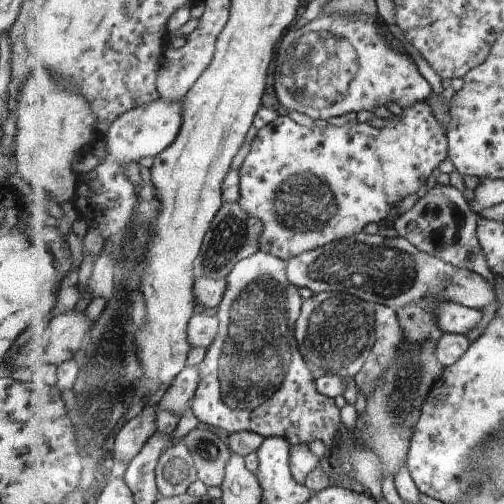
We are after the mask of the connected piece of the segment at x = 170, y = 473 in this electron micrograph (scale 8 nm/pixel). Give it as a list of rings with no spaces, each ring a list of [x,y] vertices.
[[[178,443],[163,453],[156,467],[156,482],[161,497],[185,495],[195,480],[198,480],[197,466],[187,444]]]

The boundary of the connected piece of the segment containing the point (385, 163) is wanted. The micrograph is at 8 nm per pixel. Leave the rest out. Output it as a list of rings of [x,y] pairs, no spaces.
[[[426,100],[403,109],[401,116],[384,113],[384,118],[383,128],[365,122],[333,122],[325,128],[316,125],[309,128],[287,115],[258,130],[240,167],[240,192],[243,210],[263,224],[261,251],[287,261],[303,252],[350,238],[372,222],[387,222],[391,211],[406,196],[420,193],[433,170],[448,159],[448,128],[435,118]]]

